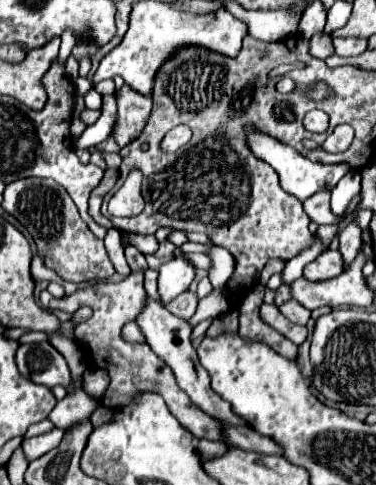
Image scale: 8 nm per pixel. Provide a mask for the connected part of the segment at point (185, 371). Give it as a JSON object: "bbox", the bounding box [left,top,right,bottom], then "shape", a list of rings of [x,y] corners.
{"bbox":[137,297,247,425],"shape":[[[149,297],[149,303],[145,307],[145,313],[139,315],[137,319],[139,327],[143,329],[145,333],[145,339],[149,343],[149,347],[171,367],[175,379],[177,379],[177,385],[189,395],[189,399],[201,409],[205,411],[207,415],[213,415],[215,419],[229,419],[229,423],[241,423],[241,425],[247,425],[243,419],[237,419],[237,415],[233,415],[233,411],[229,411],[229,403],[225,403],[221,397],[215,395],[215,391],[211,389],[209,385],[209,375],[207,371],[201,367],[199,363],[199,357],[197,357],[197,351],[195,347],[191,345],[191,323],[185,321],[185,319],[179,319],[175,315],[171,315],[169,311],[165,311],[165,307],[157,301],[153,301]]]}

